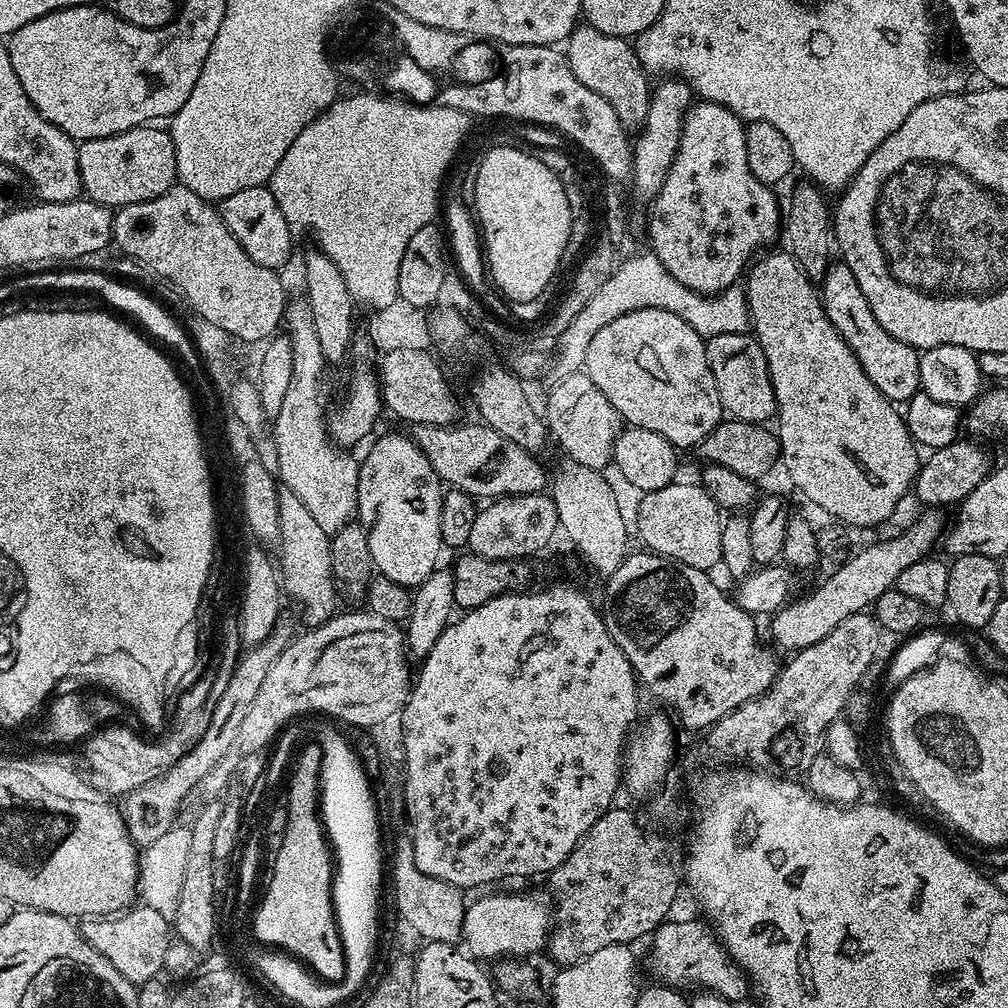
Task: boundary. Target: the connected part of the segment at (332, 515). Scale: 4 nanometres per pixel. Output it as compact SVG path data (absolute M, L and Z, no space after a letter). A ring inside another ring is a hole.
M289 299L287 301L283 327L293 344L293 362L291 363L290 386L287 387L286 398L283 399L282 410L274 417L270 431L278 446L278 480L281 485L289 487L298 496L299 501L310 510L311 517L322 526L326 533L342 530L342 526L353 523L358 513L358 478L360 477L360 460L352 457L353 453L341 450L328 438L326 423L326 407L320 401L320 379L324 376L326 361L322 354L322 345L318 342L318 330L314 330L314 314L310 310L307 299Z

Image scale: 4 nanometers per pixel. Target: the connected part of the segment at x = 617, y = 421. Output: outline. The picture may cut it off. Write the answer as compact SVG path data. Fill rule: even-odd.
M581 370L561 376L555 381L552 393L548 396L546 423L551 439L564 447L563 455L582 466L604 470L612 464L614 442L620 437L622 421L618 410L610 406L610 398L590 382L588 373Z

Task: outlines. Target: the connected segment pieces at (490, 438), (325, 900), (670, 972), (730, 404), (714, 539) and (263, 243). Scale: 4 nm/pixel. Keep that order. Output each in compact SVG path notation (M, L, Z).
M483 422L451 426L443 424L418 424L411 429L410 437L426 454L430 466L448 488L461 488L474 498L499 498L501 496L525 496L544 492L549 483L549 473L544 473L539 455L522 450L510 438L502 438L498 430Z
M312 742L312 754L306 758L306 768L304 768L304 774L302 774L302 782L298 786L298 798L296 802L286 802L287 812L296 812L298 814L298 826L286 826L285 834L288 836L294 836L296 838L296 844L282 844L282 846L296 846L296 852L292 856L292 862L290 860L275 860L271 861L272 865L276 867L276 882L272 881L268 887L263 889L262 895L268 900L268 912L263 912L262 909L257 907L254 912L254 918L252 928L256 931L255 939L259 941L261 945L271 946L276 950L283 950L285 953L291 954L296 957L297 960L303 962L309 969L320 977L324 982L335 982L342 980L344 972L344 960L343 960L343 946L340 941L340 932L336 926L336 914L334 911L334 905L332 902L332 882L334 879L334 856L330 851L330 841L324 831L324 825L322 823L322 817L320 814L320 767L322 766L322 750L316 742Z
M703 919L688 920L685 924L672 924L665 922L656 929L652 940L652 968L657 972L659 983L668 986L676 985L681 989L688 990L691 984L700 984L704 980L703 987L714 991L728 999L738 1000L742 994L743 969L737 967L727 954L727 949L716 939L711 927L706 926Z
M739 332L710 336L707 337L704 349L710 374L714 374L714 386L718 386L721 409L734 420L761 425L771 421L776 414L776 395L766 354L755 335Z
M673 482L662 486L662 490L643 493L636 508L634 532L640 535L645 549L676 560L679 564L694 566L705 570L721 563L720 529L721 509L712 501L710 494L699 482L680 484Z
M262 184L240 188L238 194L230 194L230 198L219 201L218 211L222 222L230 230L230 234L234 234L242 250L246 250L246 254L250 254L250 258L254 258L258 266L283 269L283 264L292 256L294 234L271 188Z

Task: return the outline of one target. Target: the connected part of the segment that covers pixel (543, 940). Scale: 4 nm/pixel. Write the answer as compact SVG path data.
M500 892L497 896L484 896L467 905L464 910L464 931L462 944L477 961L495 962L501 958L532 958L536 951L543 949L550 939L554 927L554 912L544 900L536 896L523 896L520 892Z

